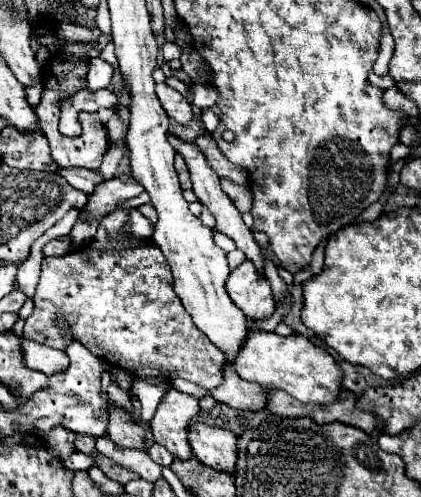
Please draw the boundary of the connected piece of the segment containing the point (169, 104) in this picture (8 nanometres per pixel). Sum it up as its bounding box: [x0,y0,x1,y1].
[157,83,193,123]

